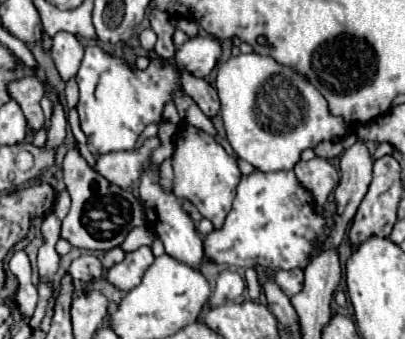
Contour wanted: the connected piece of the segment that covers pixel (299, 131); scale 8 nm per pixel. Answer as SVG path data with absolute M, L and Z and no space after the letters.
M249 53L221 63L217 69L217 93L233 151L265 173L293 169L303 149L315 147L321 141L341 141L347 135L343 119L329 113L325 97L307 79L275 63L271 57Z

